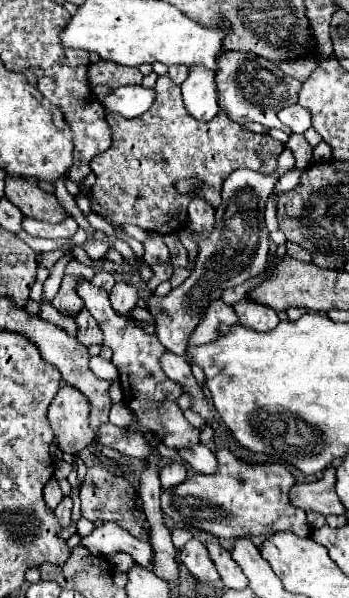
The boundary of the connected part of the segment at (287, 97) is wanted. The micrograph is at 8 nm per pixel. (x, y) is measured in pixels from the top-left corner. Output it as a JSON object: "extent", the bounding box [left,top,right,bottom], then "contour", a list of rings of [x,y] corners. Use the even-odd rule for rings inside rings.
{"extent":[217,52,301,128],"contour":[[[223,52],[219,58],[219,70],[217,70],[219,106],[237,124],[259,122],[267,128],[283,128],[283,124],[277,118],[277,110],[297,104],[299,90],[301,82],[283,74],[277,64],[271,64],[261,56],[249,52]]]}

